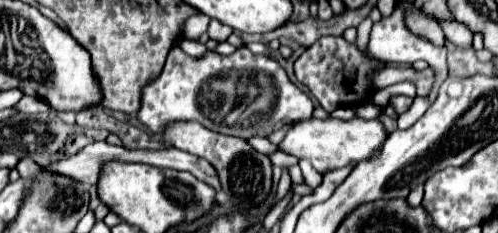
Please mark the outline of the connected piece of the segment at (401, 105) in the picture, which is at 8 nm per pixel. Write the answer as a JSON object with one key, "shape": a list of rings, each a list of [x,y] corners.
{"shape":[[[393,95],[393,97],[389,99],[389,105],[393,105],[399,115],[405,113],[405,111],[411,107],[411,103],[413,103],[413,99],[411,99],[411,97],[405,97],[405,95]]]}

